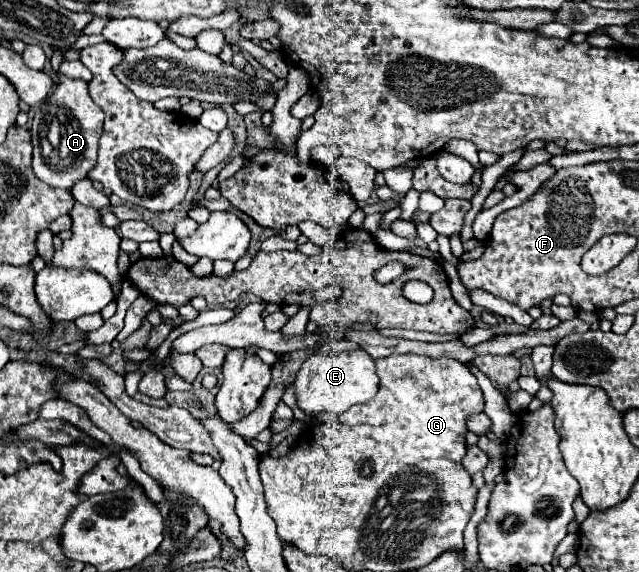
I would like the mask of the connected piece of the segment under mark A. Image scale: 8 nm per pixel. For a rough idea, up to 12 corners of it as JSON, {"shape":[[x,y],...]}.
{"shape":[[61,75],[35,109],[33,171],[71,191],[97,165],[103,111]]}

